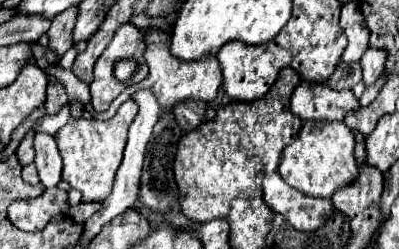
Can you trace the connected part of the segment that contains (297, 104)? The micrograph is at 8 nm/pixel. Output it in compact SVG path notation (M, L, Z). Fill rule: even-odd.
M301 81L291 95L291 113L301 121L343 121L349 111L359 109L351 91L335 91L325 83Z

